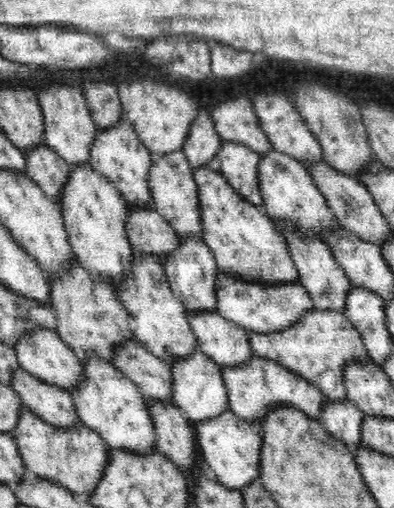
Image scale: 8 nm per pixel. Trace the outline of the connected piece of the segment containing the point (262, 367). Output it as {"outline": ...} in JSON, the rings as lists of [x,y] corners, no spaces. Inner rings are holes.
{"outline":[[[255,356],[250,363],[234,367],[222,367],[222,377],[228,394],[228,407],[230,411],[240,418],[251,420],[262,420],[274,406],[284,404],[301,410],[314,419],[320,418],[323,407],[329,402],[327,397],[312,384],[290,372],[276,362],[266,358]]]}

